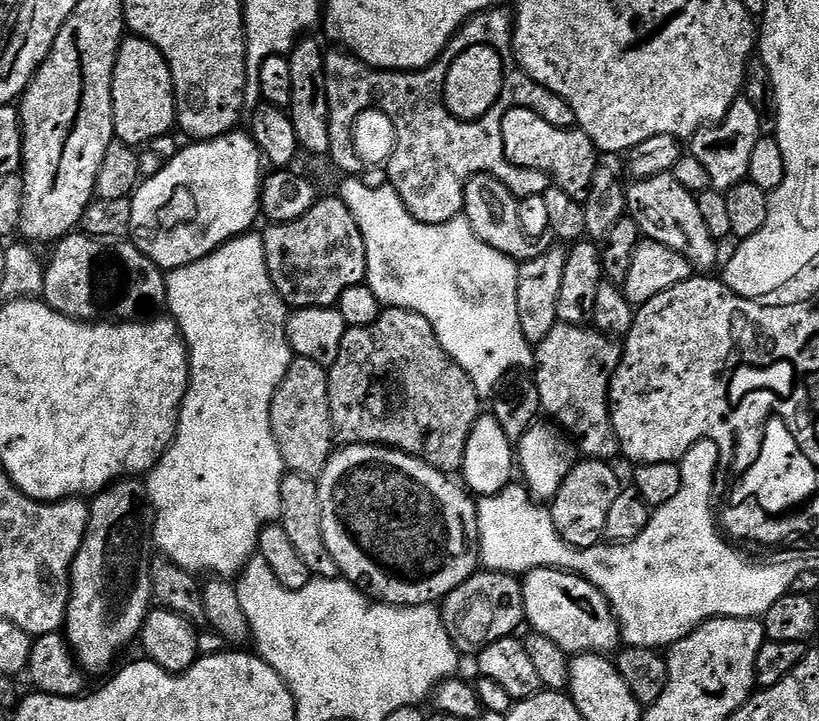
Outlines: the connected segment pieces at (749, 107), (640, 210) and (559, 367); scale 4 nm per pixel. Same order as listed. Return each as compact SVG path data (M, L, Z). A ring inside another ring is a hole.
M746 98L735 100L726 114L717 124L700 128L690 138L690 155L702 162L703 168L710 174L711 191L729 192L743 180L748 179L750 158L754 155L754 146L762 139L762 121L758 110Z
M665 174L629 183L626 191L627 215L636 219L637 226L644 231L643 235L647 239L662 242L662 246L670 246L670 250L678 250L678 254L692 263L693 269L708 270L704 268L715 266L717 241L713 240L710 230L706 230L696 196L688 192L686 186L678 186L672 175Z
M559 322L554 330L550 330L550 334L546 334L534 352L534 379L538 386L541 409L553 416L549 417L571 437L577 449L589 460L611 461L612 455L620 452L620 443L612 425L610 389L621 355L621 345L613 337L597 332L595 327Z

